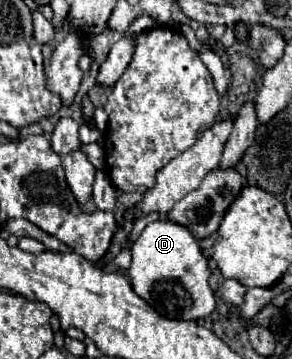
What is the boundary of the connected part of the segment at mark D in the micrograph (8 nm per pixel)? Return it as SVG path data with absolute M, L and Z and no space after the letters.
M168 219L150 223L132 243L132 265L128 269L132 289L160 315L168 319L202 319L216 307L214 291L208 279L210 269L196 237L184 225Z

